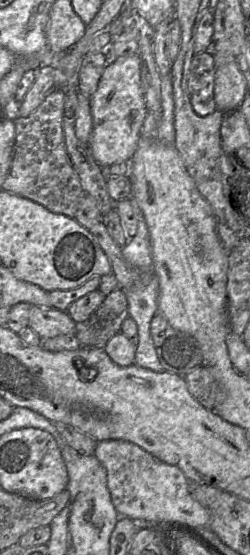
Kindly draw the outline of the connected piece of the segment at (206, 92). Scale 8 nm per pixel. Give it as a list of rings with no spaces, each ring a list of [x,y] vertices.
[[[210,51],[194,54],[187,79],[187,95],[194,112],[206,116],[216,111],[214,101],[215,61]]]

